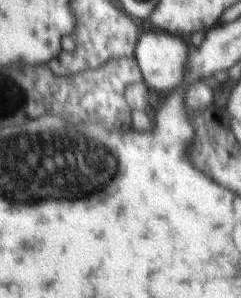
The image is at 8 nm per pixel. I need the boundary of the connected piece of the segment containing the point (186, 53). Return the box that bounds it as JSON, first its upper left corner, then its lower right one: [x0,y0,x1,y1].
[135,31,191,95]

